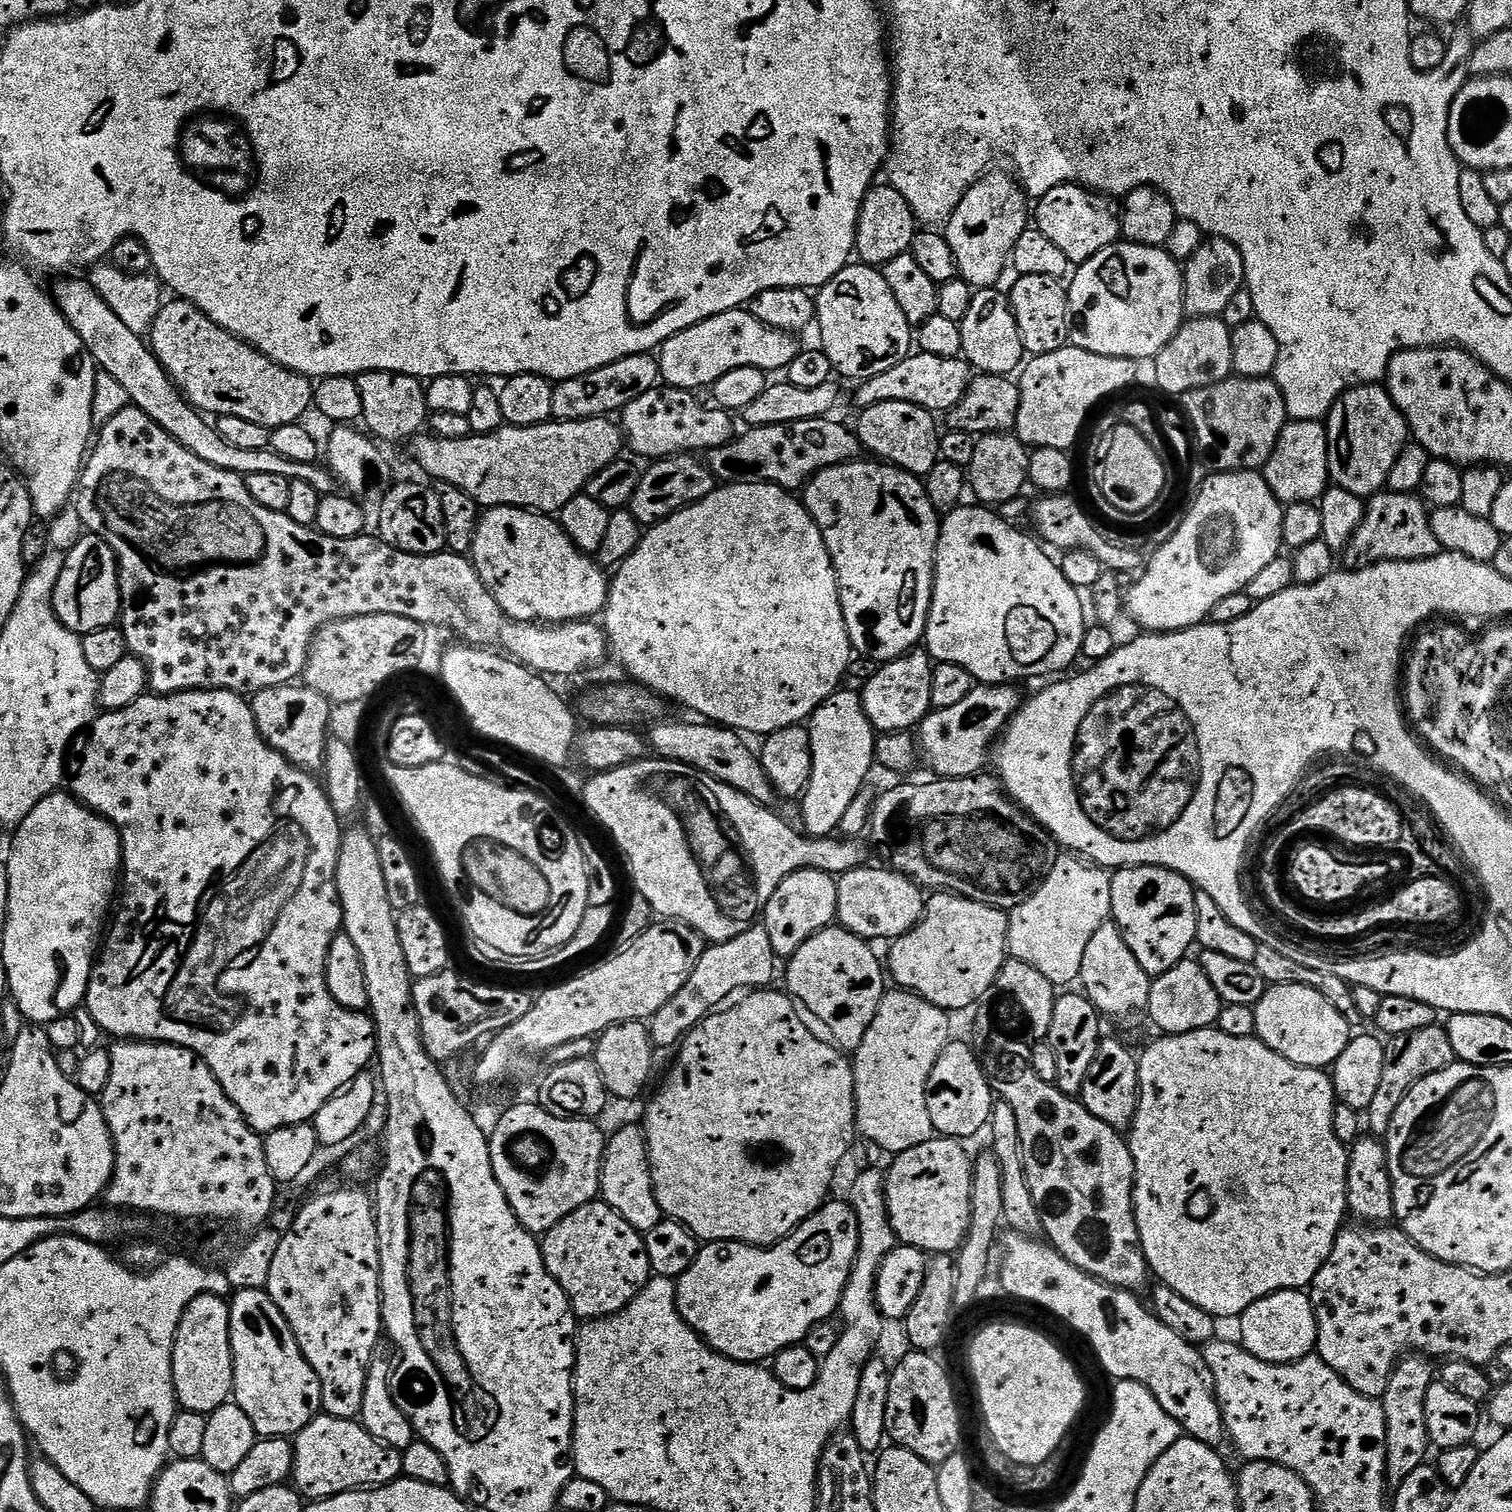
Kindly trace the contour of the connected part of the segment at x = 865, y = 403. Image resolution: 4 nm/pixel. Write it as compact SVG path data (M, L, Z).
M917 351L915 354L909 354L902 362L898 362L898 366L890 366L886 374L878 374L874 378L863 381L857 387L860 388L856 392L857 409L863 410L878 402L910 402L914 406L922 406L933 414L947 414L954 406L958 406L958 402L966 394L968 382L973 375L973 369L963 358L934 358L934 354Z

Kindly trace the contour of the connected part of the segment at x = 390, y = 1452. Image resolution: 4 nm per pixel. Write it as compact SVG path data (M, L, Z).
M327 1414L315 1416L294 1437L294 1466L291 1483L305 1501L315 1502L365 1488L378 1488L401 1479L402 1452L375 1440L356 1420L343 1420Z

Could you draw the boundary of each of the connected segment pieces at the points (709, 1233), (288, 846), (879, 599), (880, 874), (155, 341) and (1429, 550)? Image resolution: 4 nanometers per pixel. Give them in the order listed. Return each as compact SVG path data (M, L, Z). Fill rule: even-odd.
M778 995L754 996L751 1000L748 1000L748 1003L740 1005L740 1008L736 1011L730 1012L725 1016L713 1017L708 1015L700 1024L694 1026L688 1032L687 1036L680 1040L678 1044L678 1051L680 1050L680 1053L677 1054L676 1061L673 1062L672 1069L669 1070L668 1077L664 1080L664 1085L653 1094L652 1101L649 1102L648 1109L644 1112L642 1131L647 1142L648 1164L651 1166L651 1182L654 1186L655 1200L659 1204L661 1213L667 1219L676 1220L679 1224L691 1230L692 1235L703 1243L723 1244L726 1241L742 1241L745 1244L752 1244L756 1247L772 1247L778 1241L784 1240L798 1225L804 1222L806 1218L814 1215L814 1213L816 1213L829 1199L830 1193L828 1193L828 1191L832 1188L832 1179L835 1178L836 1171L840 1168L840 1163L842 1163L843 1160L845 1163L845 1161L849 1159L852 1145L858 1140L858 1129L856 1126L856 1083L854 1082L854 1074L852 1073L853 1061L849 1059L841 1049L829 1043L827 1039L824 1039L825 1041L819 1040L819 1038L808 1029L807 1022L809 1023L802 1015L801 1010L795 1009L788 1003L788 1000ZM763 1144L769 1144L770 1147L777 1148L784 1157L782 1157L781 1160L774 1161L773 1164L767 1164L764 1160L756 1160L755 1154L752 1153L752 1148L760 1148Z
M195 688L195 689L194 689L194 690L190 690L190 691L189 691L189 692L175 692L175 693L174 693L174 694L170 694L170 695L169 695L169 696L161 696L161 695L159 695L159 694L145 694L145 695L142 695L142 696L140 696L140 697L139 697L139 698L138 698L138 699L136 699L136 701L134 701L134 702L133 702L133 704L131 704L131 705L130 705L130 706L126 706L126 707L125 707L125 708L117 708L117 709L115 709L115 710L108 710L108 711L105 711L105 712L104 712L104 713L103 713L103 714L100 714L100 715L97 715L97 717L96 717L96 719L95 719L95 721L94 721L94 723L93 723L93 724L92 724L92 725L91 725L91 728L90 728L90 733L91 733L91 732L92 732L92 737L90 737L90 738L89 738L89 740L88 740L88 745L86 745L86 746L85 746L85 748L84 748L84 757L82 757L82 758L81 758L81 760L80 760L80 769L78 769L78 770L77 770L77 772L76 772L76 777L74 777L74 778L73 778L73 780L72 780L72 788L73 788L73 789L72 789L72 788L71 788L71 791L72 791L72 792L73 792L73 793L74 793L74 795L75 795L75 797L76 797L76 799L77 799L77 800L79 800L79 801L80 801L80 803L81 803L81 804L84 804L84 805L86 805L86 807L87 807L87 808L90 808L90 809L92 809L92 811L93 811L93 812L97 812L97 813L98 813L98 814L99 814L99 815L100 815L100 816L103 816L103 817L104 817L104 819L106 819L106 820L109 820L109 822L111 822L111 823L112 823L112 824L113 824L113 825L114 825L114 827L115 827L115 828L117 828L117 830L119 830L119 831L120 831L120 842L121 842L121 845L122 845L122 896L123 896L123 892L124 892L124 901L122 901L122 902L121 902L121 904L120 904L120 913L118 913L118 914L117 914L117 916L116 916L116 925L114 925L114 926L113 926L113 928L112 928L112 933L110 933L110 932L111 932L111 928L110 928L110 931L109 931L109 932L108 932L108 933L107 933L107 936L108 936L108 935L109 935L109 936L108 936L108 941L106 941L106 942L105 942L105 944L104 944L104 941L103 941L103 944L102 944L102 951L101 951L101 952L100 952L100 953L99 953L99 956L98 956L98 959L97 959L97 960L96 960L96 961L95 961L95 963L93 963L93 965L92 965L92 977L91 977L91 978L90 978L90 982L89 982L89 983L88 983L88 994L87 994L87 997L86 997L86 1009L87 1009L87 1008L88 1008L88 1012L89 1012L89 1014L90 1014L90 1015L92 1015L92 1020L93 1020L93 1022L94 1022L94 1023L96 1023L96 1024L97 1024L97 1026L98 1026L98 1027L100 1027L100 1028L101 1028L101 1030L102 1030L102 1031L104 1031L104 1032L109 1032L109 1034L110 1034L110 1035L112 1035L112 1036L116 1036L116 1037L112 1037L112 1038L119 1038L119 1039L120 1039L120 1040L121 1040L121 1041L124 1041L124 1042L159 1042L159 1043L162 1043L162 1044L177 1044L177 1046L179 1046L179 1048L188 1048L188 1049L190 1049L190 1050L191 1050L191 1052L194 1052L194 1053L196 1053L196 1055L197 1055L197 1056L199 1056L199 1057L200 1057L200 1059L202 1059L202 1060L204 1060L204 1061L205 1061L205 1062L206 1062L206 1066L210 1066L210 1070L211 1070L211 1071L212 1071L212 1073L213 1073L213 1074L214 1074L214 1078L218 1078L218 1082L219 1082L219 1083L220 1083L220 1085L221 1085L221 1086L222 1086L222 1090L223 1090L223 1091L224 1091L224 1093L226 1093L226 1095L228 1095L228 1097L229 1097L229 1098L230 1098L230 1102L234 1102L234 1106L238 1106L238 1110L239 1110L239 1111L240 1111L240 1113L241 1113L241 1114L242 1114L242 1115L243 1115L243 1116L244 1116L244 1117L246 1117L246 1118L247 1118L247 1119L248 1119L248 1125L249 1125L249 1126L251 1126L251 1127L252 1127L252 1128L253 1128L253 1130L255 1130L255 1131L256 1131L256 1132L259 1132L259 1133L261 1133L261 1134L267 1134L267 1133L270 1133L270 1132L273 1132L273 1131L274 1131L274 1130L278 1130L278 1129L279 1129L279 1128L281 1128L281 1127L282 1127L282 1126L294 1126L294 1125L295 1125L295 1124L306 1124L306 1123L309 1123L309 1122L311 1122L311 1120L313 1120L313 1119L314 1119L314 1117L316 1117L316 1115L317 1115L317 1114L318 1114L318 1110L322 1110L322 1106L326 1106L326 1102L330 1102L330 1098L334 1098L334 1097L335 1097L335 1096L336 1096L336 1095L337 1095L337 1094L338 1094L338 1093L339 1093L339 1092L343 1092L343 1091L344 1091L344 1089L345 1089L345 1088L347 1088L347 1087L348 1087L348 1085L349 1085L349 1084L351 1084L351 1082L352 1082L352 1080L353 1080L353 1079L354 1079L354 1077L356 1077L356 1076L359 1076L359 1075L360 1075L360 1073L361 1073L361 1072L363 1072L363 1071L365 1071L365 1069L367 1069L367 1068L368 1068L368 1067L369 1067L369 1065L368 1065L368 1063L370 1063L370 1062L371 1062L371 1060L372 1060L372 1063L373 1063L373 1060L374 1060L374 1057L375 1057L375 1056L376 1056L376 1024L375 1024L375 1022L373 1022L373 1020L372 1020L372 1017L371 1017L371 1015L368 1015L368 1014L365 1014L365 1013L364 1013L364 1012L351 1012L351 1011L350 1011L350 1009L348 1009L348 1008L343 1008L343 1006L341 1006L341 1005L340 1005L340 1004L339 1004L339 1003L338 1003L338 1002L337 1002L337 1001L336 1001L336 1000L335 1000L335 999L334 999L334 997L333 997L333 996L332 996L332 995L331 995L331 994L330 994L330 990L329 990L329 989L328 989L328 983L327 983L327 982L326 982L326 958L327 958L327 957L328 957L328 955L329 955L329 954L330 954L330 946L331 946L331 945L332 945L332 943L333 943L333 942L334 942L334 938L335 938L335 937L336 937L336 936L339 936L339 935L341 935L341 932L342 932L342 921L343 921L343 919L344 919L344 915L343 915L343 914L342 914L342 910L341 910L341 909L340 909L340 895L339 895L339 894L338 894L338 886L337 886L337 885L336 885L336 871L337 871L337 870L338 870L338 858L339 858L339 857L340 857L340 841L341 841L341 839L342 839L342 827L341 827L341 828L340 828L340 824L342 824L342 820L341 820L341 817L339 817L339 816L336 816L336 814L335 814L335 810L334 810L334 809L332 809L332 808L331 808L331 803L330 803L330 802L329 802L329 800L328 800L328 795L327 795L327 793L326 793L326 792L325 792L325 789L324 789L324 788L323 788L323 787L322 787L322 784L321 784L321 781L320 781L320 780L319 780L319 779L317 779L317 777L316 777L316 780L315 780L315 778L314 778L314 777L312 777L312 776L315 776L315 775L313 775L313 773L312 773L312 772L311 772L311 771L308 771L308 770L305 770L305 769L303 769L303 768L299 768L299 767L298 767L298 766L297 766L297 765L296 765L296 764L292 764L292 763L290 763L290 762L289 762L289 761L288 761L288 759L287 759L287 758L285 758L285 757L284 757L284 755L282 755L282 753L280 753L280 752L279 752L279 751L278 751L278 750L274 750L274 749L273 749L273 748L272 748L272 747L271 747L271 746L270 746L270 745L269 745L269 744L267 744L267 743L266 743L266 742L265 742L265 740L264 740L264 739L263 739L263 738L262 738L262 734L261 734L261 733L260 733L260 731L259 731L259 730L258 730L258 726L257 726L257 725L256 725L256 723L255 723L255 722L254 722L254 714L253 714L253 713L252 713L252 706L251 706L251 703L249 703L249 701L248 701L248 700L247 700L247 699L245 699L245 697L243 697L243 696L241 696L241 695L240 695L240 693L238 693L238 692L231 692L231 691L230 691L230 690L210 690L210 689L209 689L209 688Z
M857 458L819 472L804 485L802 503L814 518L832 559L853 653L860 654L869 648L876 662L887 662L905 656L919 645L919 640L921 643L925 639L941 517L930 502L921 477L891 464L864 459L868 458Z
M865 866L858 870L850 870L837 879L838 906L836 907L836 920L839 927L846 929L847 932L858 938L869 942L877 942L876 940L891 942L897 940L899 936L906 935L923 918L926 907L926 892L916 881L909 876L902 875L901 872L892 871L891 867L872 867Z
M172 298L161 307L152 324L150 347L188 403L205 414L213 412L213 417L246 418L271 430L303 421L313 407L314 384L309 377L283 368L239 340L188 300Z
M1381 490L1367 501L1362 526L1350 540L1342 553L1342 564L1345 569L1369 568L1372 564L1383 564L1389 560L1428 560L1441 555L1442 549L1434 530L1430 526L1430 508L1419 495L1410 492L1390 492Z

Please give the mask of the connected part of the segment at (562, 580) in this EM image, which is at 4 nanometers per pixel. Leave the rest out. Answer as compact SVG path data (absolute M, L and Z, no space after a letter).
M487 509L474 534L470 559L488 593L515 620L565 624L567 620L596 618L608 600L610 580L605 569L581 552L551 515L536 510Z

